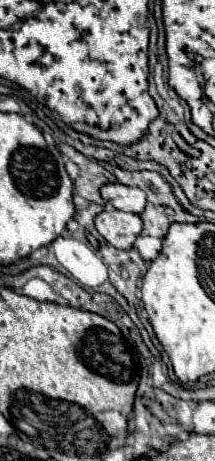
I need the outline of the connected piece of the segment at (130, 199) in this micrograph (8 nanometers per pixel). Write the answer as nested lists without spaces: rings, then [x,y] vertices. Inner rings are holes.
[[[110,183],[102,187],[104,201],[120,211],[130,213],[142,213],[146,207],[146,193],[138,187],[128,187],[122,183]]]

